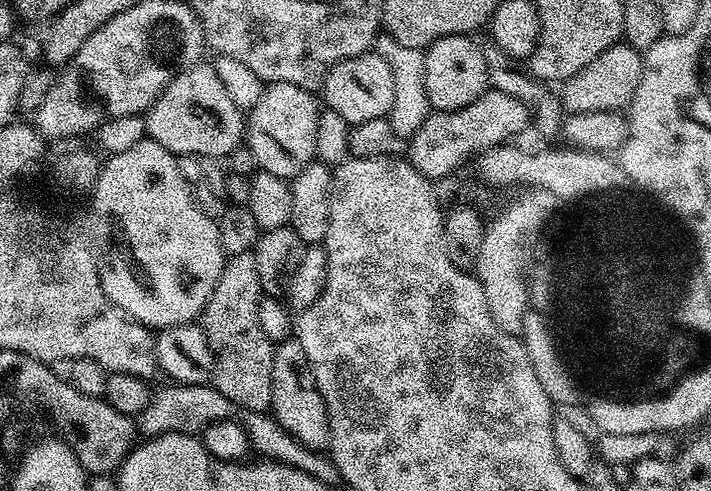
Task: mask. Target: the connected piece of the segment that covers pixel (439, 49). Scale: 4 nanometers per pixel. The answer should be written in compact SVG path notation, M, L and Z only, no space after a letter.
M471 35L447 36L434 42L424 52L424 81L428 103L437 112L453 112L462 106L470 106L474 98L487 92L488 67L484 49L475 44Z

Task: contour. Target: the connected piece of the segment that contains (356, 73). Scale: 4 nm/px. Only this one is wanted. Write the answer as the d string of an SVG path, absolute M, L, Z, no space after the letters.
M369 50L354 58L346 58L328 69L322 85L323 92L322 100L326 107L334 110L334 114L342 114L349 126L358 122L370 122L370 118L382 118L391 113L394 106L394 74L390 74L390 66L376 51Z

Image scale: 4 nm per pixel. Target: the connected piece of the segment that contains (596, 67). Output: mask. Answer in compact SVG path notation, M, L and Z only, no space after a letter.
M623 42L610 46L610 50L598 54L598 58L594 58L594 62L590 62L590 66L582 66L582 70L578 70L578 74L563 81L561 88L564 89L559 89L558 92L561 105L568 114L619 112L627 109L638 90L638 82L642 82L644 70L644 57L641 49L631 48L629 44Z

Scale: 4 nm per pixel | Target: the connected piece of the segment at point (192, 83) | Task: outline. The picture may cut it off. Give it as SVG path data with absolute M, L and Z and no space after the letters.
M197 62L177 74L146 113L147 135L177 157L202 154L227 158L235 148L241 147L246 136L245 113L226 94L226 86L222 86L215 67L204 63Z

